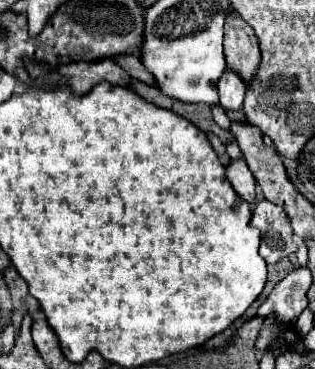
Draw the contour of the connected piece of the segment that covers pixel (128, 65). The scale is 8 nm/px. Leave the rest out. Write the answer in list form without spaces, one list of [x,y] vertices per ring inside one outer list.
[[[126,55],[126,57],[116,57],[116,61],[118,61],[118,65],[122,65],[124,71],[130,73],[130,77],[140,79],[140,81],[144,81],[146,85],[156,85],[154,77],[152,77],[150,71],[144,67],[144,63],[140,61],[140,57],[136,57],[136,55]]]

